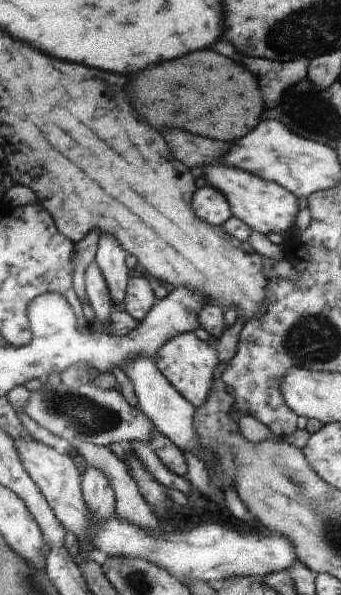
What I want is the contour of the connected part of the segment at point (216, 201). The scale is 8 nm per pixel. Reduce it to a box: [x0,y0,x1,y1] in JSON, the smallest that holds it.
[193,186,233,225]

